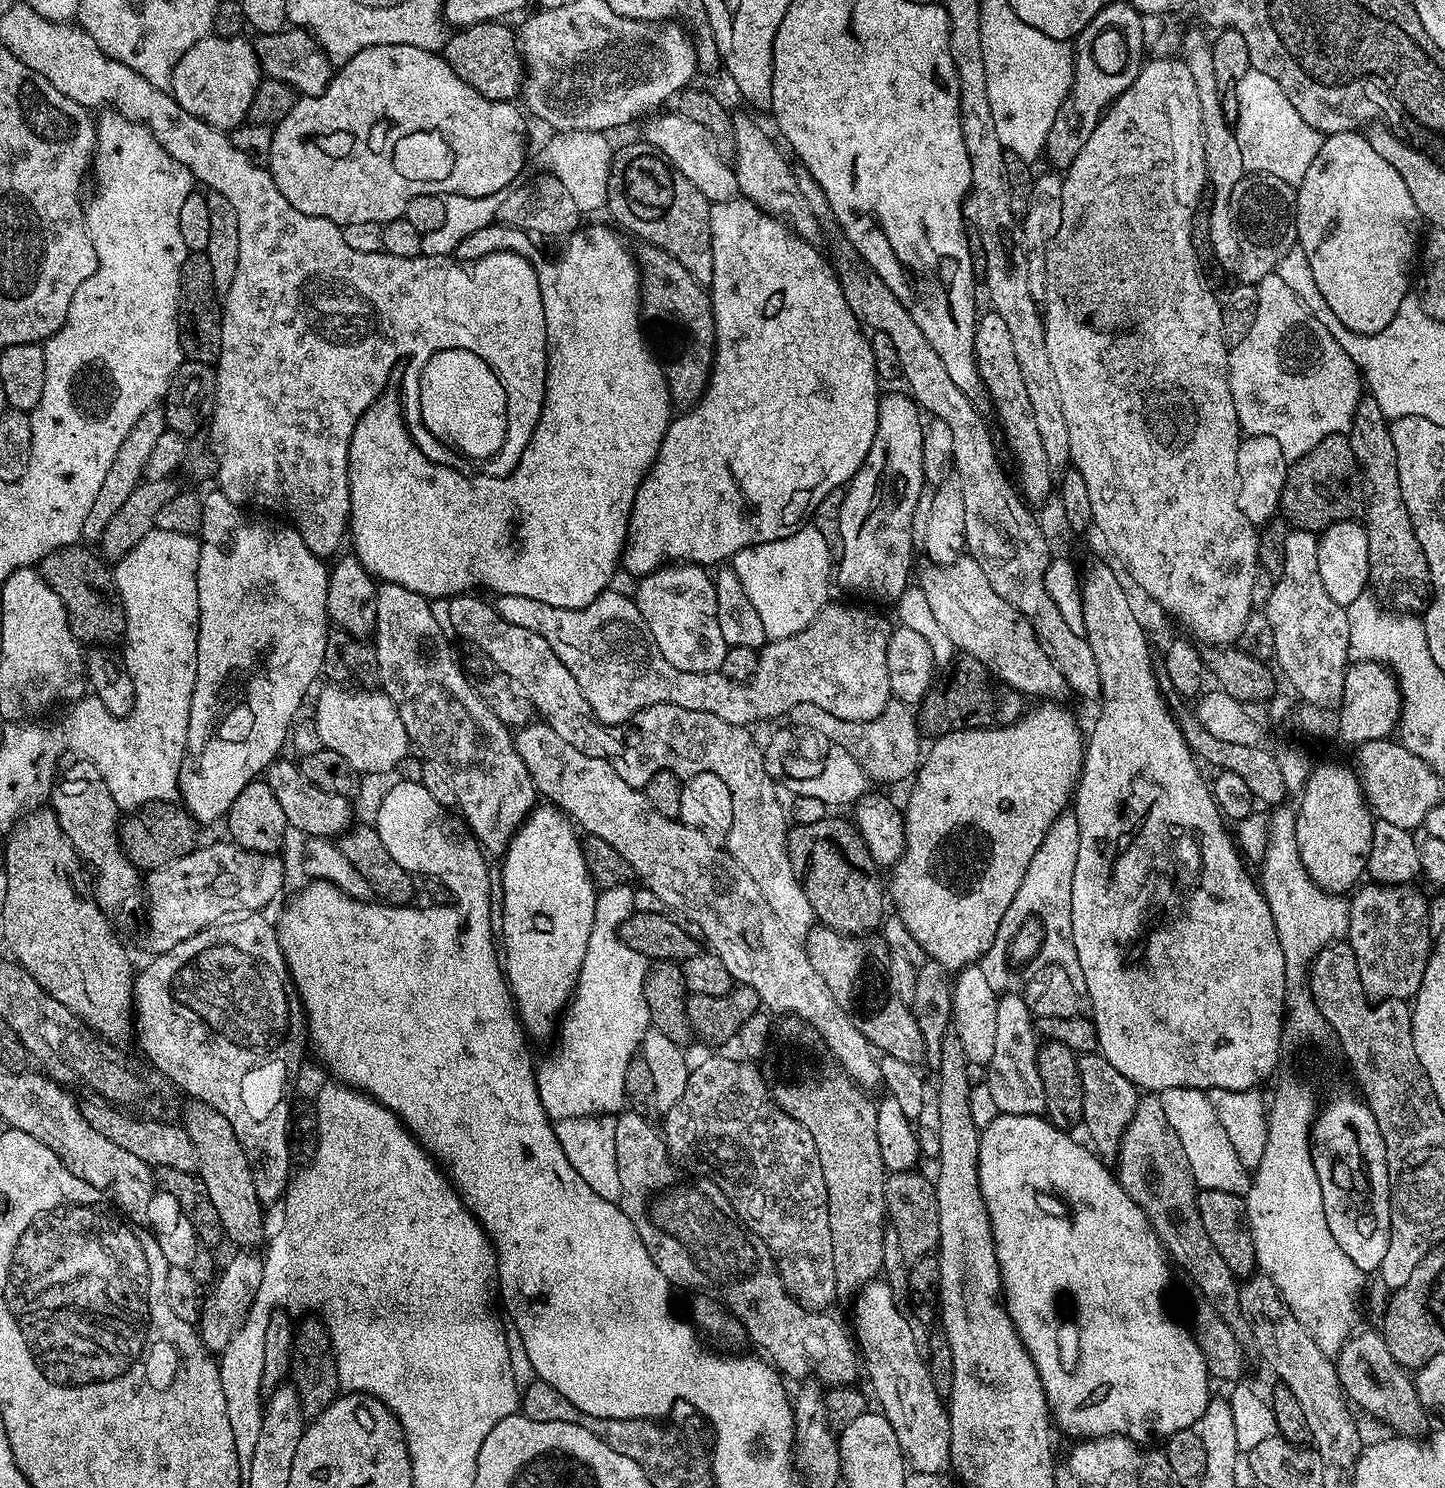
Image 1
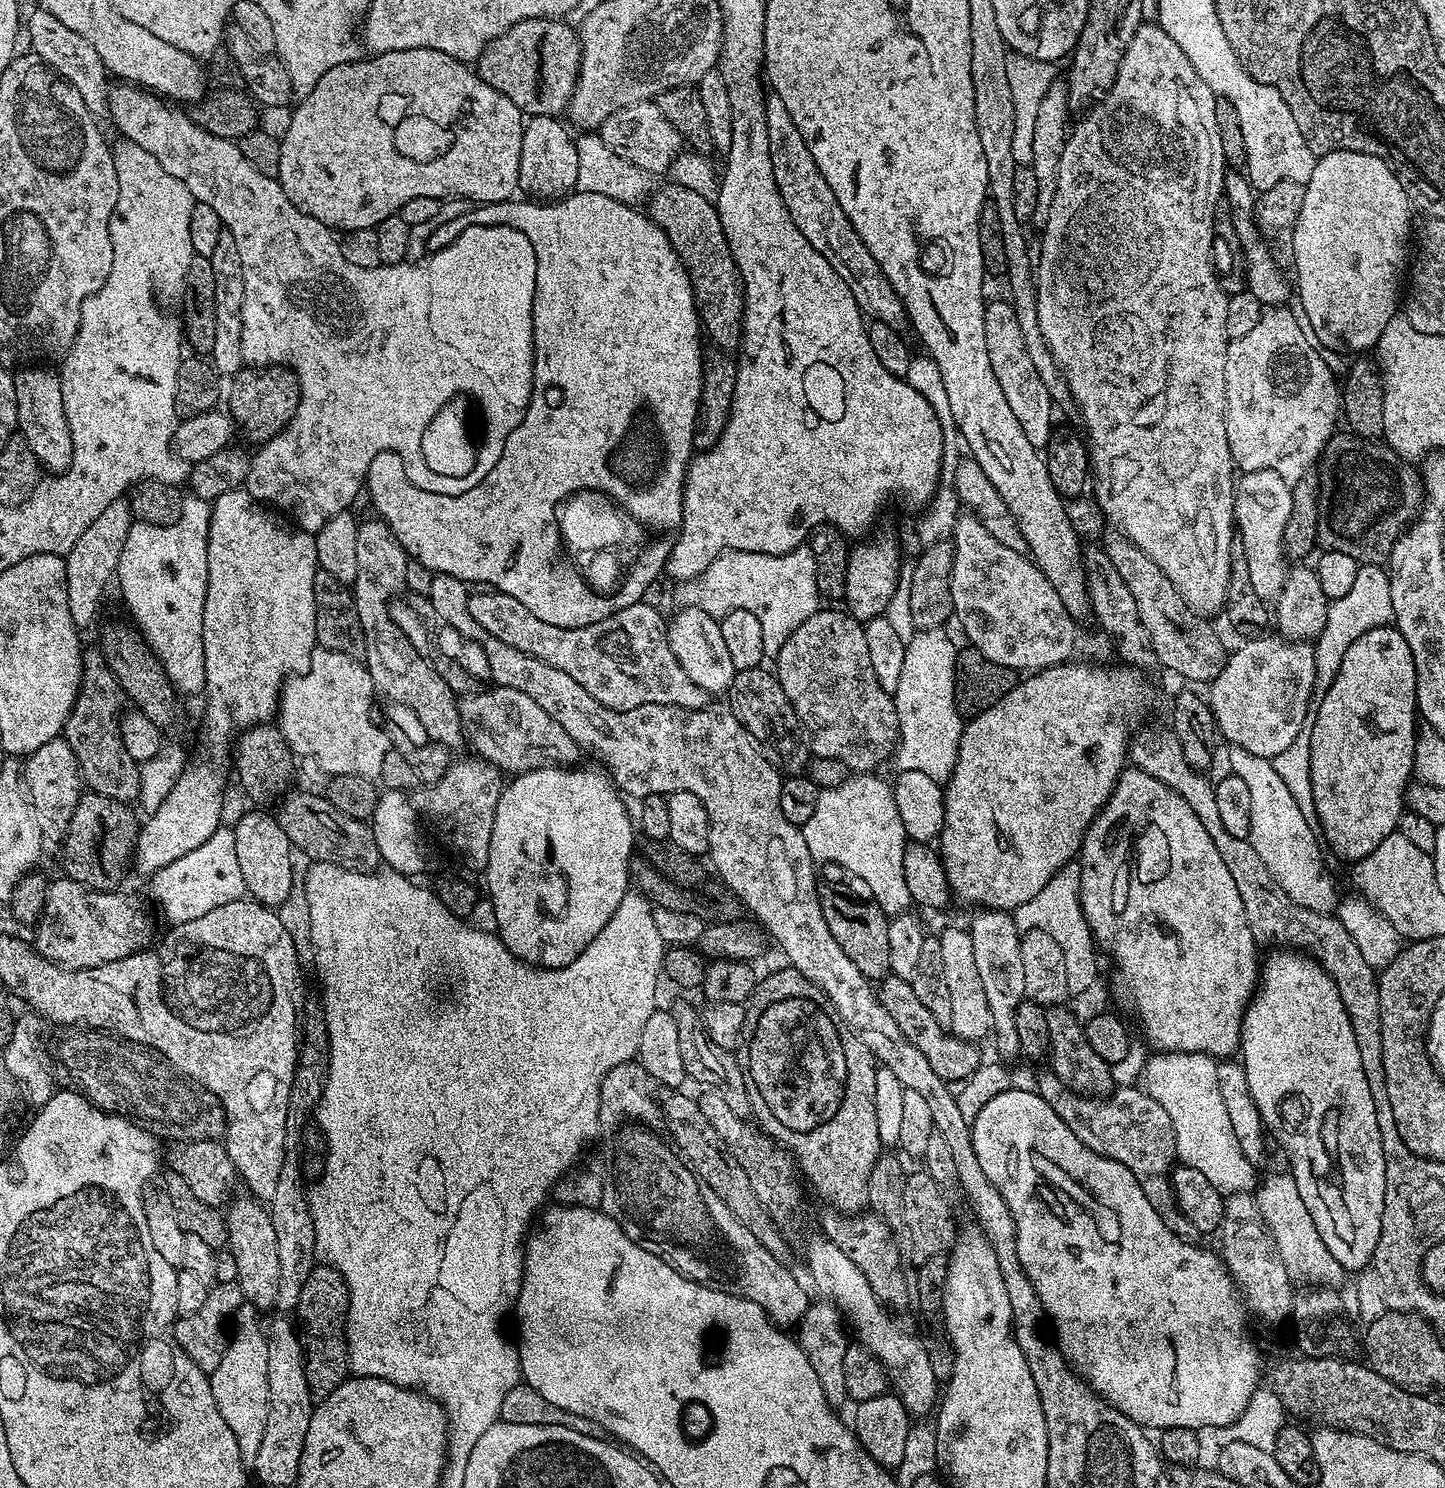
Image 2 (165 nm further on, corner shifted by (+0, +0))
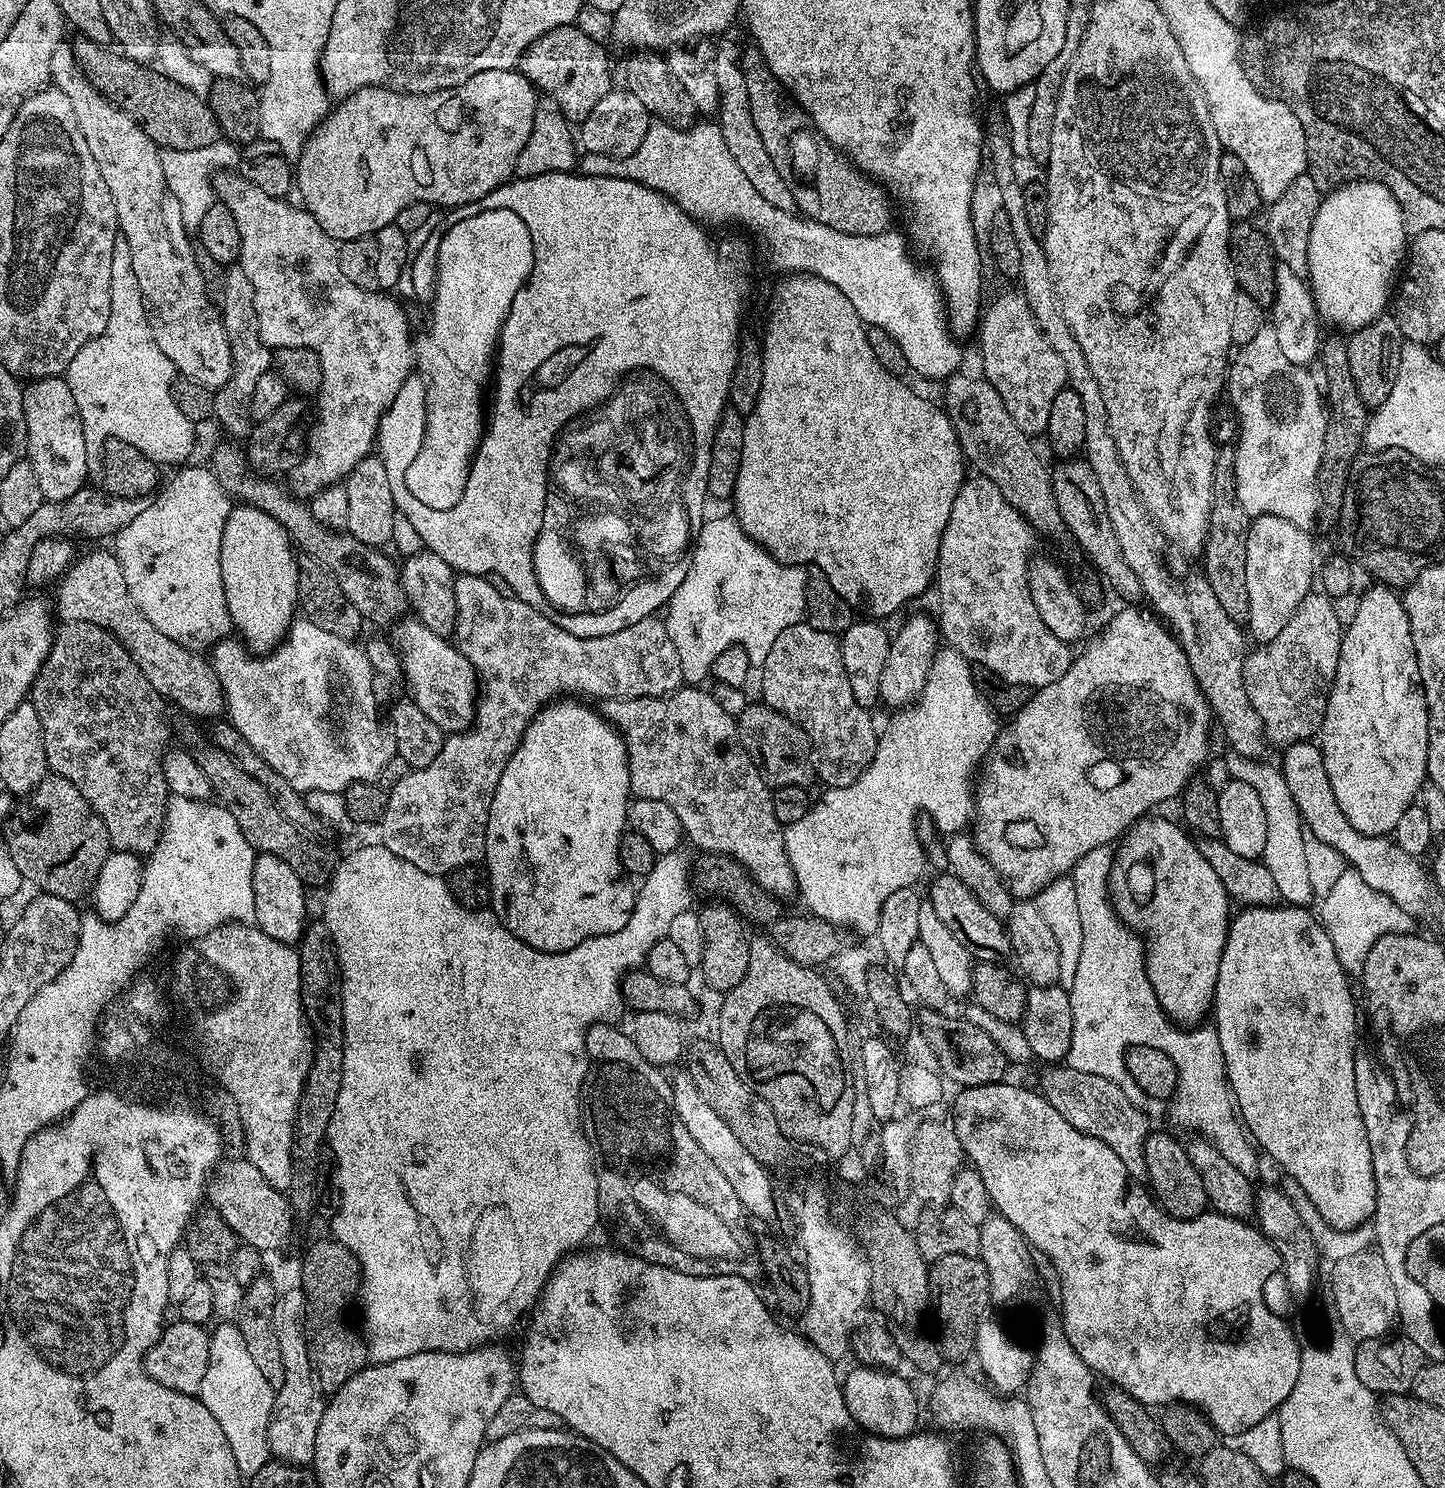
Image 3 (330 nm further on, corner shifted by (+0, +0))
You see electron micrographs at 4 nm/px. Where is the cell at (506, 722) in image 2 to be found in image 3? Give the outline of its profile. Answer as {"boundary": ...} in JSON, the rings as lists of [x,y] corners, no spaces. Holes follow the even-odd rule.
{"boundary":[[[404,618],[399,621],[391,629],[392,636],[390,635],[391,643],[394,645],[395,651],[398,653],[398,659],[400,662],[400,670],[402,673],[402,680],[408,683],[408,692],[410,695],[411,703],[418,706],[418,710],[422,710],[422,714],[426,714],[426,718],[430,718],[430,722],[434,722],[434,726],[438,726],[440,731],[445,734],[451,734],[453,732],[464,732],[472,726],[473,720],[476,719],[476,701],[478,699],[478,677],[476,671],[470,666],[470,662],[455,648],[453,643],[450,643],[445,637],[434,634],[434,630],[430,630],[421,620],[415,618]]]}

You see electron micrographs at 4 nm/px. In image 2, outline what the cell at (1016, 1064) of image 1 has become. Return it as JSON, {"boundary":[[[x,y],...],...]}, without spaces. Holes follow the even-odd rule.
{"boundary":[[[980,908],[977,916],[973,918],[970,931],[974,942],[974,963],[978,965],[978,974],[982,977],[982,990],[986,990],[986,1002],[990,1002],[990,1018],[996,1052],[1001,1061],[1010,1062],[1015,1056],[1021,1055],[1018,1042],[1018,1018],[1020,1004],[1025,1000],[1026,977],[1022,967],[1022,950],[1020,949],[1021,933],[1017,931],[1016,921],[1007,911],[998,908]]]}

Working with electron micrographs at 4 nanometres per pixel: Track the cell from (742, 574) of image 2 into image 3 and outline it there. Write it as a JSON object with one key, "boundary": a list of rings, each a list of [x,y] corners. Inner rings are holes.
{"boundary":[[[732,514],[716,516],[713,520],[712,517],[705,519],[694,537],[690,555],[690,570],[686,570],[682,586],[674,590],[666,605],[668,637],[674,644],[674,650],[678,652],[678,662],[684,675],[683,683],[688,686],[699,685],[700,679],[709,675],[714,658],[718,658],[718,654],[728,648],[741,648],[749,665],[762,666],[766,662],[770,646],[774,646],[774,638],[778,638],[782,630],[805,619],[809,573],[803,567],[775,560],[764,548],[745,536]]]}

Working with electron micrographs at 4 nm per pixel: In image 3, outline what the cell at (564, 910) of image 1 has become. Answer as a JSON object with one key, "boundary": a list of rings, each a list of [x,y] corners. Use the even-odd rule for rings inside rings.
{"boundary":[[[557,698],[545,704],[529,722],[522,734],[522,742],[514,750],[510,762],[506,762],[502,778],[498,778],[498,790],[494,790],[494,802],[490,802],[490,814],[486,822],[483,863],[488,864],[486,879],[490,910],[502,922],[502,926],[506,926],[510,934],[514,934],[514,938],[526,942],[526,946],[539,952],[565,952],[590,938],[622,930],[622,926],[630,922],[630,914],[636,901],[636,892],[627,884],[629,881],[622,875],[620,866],[620,839],[626,831],[628,806],[632,796],[626,746],[619,732],[600,715],[599,711],[595,707],[587,708],[584,704],[587,703],[576,698]]]}

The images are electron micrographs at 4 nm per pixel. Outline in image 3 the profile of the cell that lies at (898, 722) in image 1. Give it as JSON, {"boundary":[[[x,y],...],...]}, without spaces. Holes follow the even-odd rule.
{"boundary":[[[801,622],[782,630],[774,638],[774,646],[766,654],[766,662],[759,669],[760,692],[763,703],[783,712],[803,735],[807,736],[811,755],[814,757],[814,772],[828,788],[845,788],[854,783],[872,763],[876,753],[878,728],[872,725],[872,712],[854,698],[844,673],[840,657],[840,641],[822,630],[814,630],[807,622]]]}

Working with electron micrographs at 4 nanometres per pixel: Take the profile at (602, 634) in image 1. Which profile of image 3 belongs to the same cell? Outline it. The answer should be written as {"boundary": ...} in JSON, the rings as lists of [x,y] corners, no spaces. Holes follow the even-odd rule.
{"boundary":[[[457,575],[452,589],[454,590],[454,606],[456,607],[456,625],[452,631],[454,645],[457,651],[463,654],[470,662],[470,666],[476,671],[479,683],[482,685],[482,695],[476,701],[476,719],[473,720],[472,726],[466,731],[453,732],[445,739],[442,750],[438,750],[438,758],[434,758],[434,762],[430,762],[430,766],[409,770],[406,778],[402,778],[402,782],[398,782],[393,788],[387,789],[388,801],[386,802],[386,810],[378,822],[378,829],[380,828],[379,843],[383,844],[386,850],[390,850],[390,854],[405,860],[410,866],[418,866],[418,870],[422,870],[426,874],[443,877],[447,877],[448,873],[454,870],[476,866],[483,861],[484,843],[486,842],[486,822],[490,814],[490,802],[494,802],[494,790],[498,790],[498,778],[502,778],[502,770],[506,770],[506,762],[510,762],[514,750],[522,742],[522,734],[526,730],[526,726],[545,704],[563,697],[565,694],[575,694],[580,698],[596,696],[595,698],[603,698],[605,700],[618,700],[621,698],[629,700],[630,698],[646,698],[647,696],[667,696],[668,693],[674,692],[681,687],[684,679],[680,663],[678,662],[678,652],[674,650],[674,644],[670,642],[668,637],[667,623],[656,616],[647,616],[642,622],[634,622],[634,626],[626,626],[626,630],[618,630],[614,634],[606,634],[598,638],[578,638],[566,630],[562,630],[554,622],[550,622],[550,618],[545,613],[534,610],[534,606],[526,606],[526,602],[516,599],[515,596],[502,598],[483,576]]]}

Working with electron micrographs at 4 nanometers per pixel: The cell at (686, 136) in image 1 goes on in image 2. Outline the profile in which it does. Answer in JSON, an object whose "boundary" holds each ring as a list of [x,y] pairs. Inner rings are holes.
{"boundary":[[[643,100],[610,114],[610,118],[606,118],[606,122],[600,125],[598,135],[606,146],[610,146],[610,150],[614,150],[614,154],[618,154],[618,158],[626,158],[626,162],[649,174],[667,173],[673,160],[682,151],[678,130],[674,130],[674,126],[666,122],[662,110],[658,110],[658,106],[652,100]]]}

